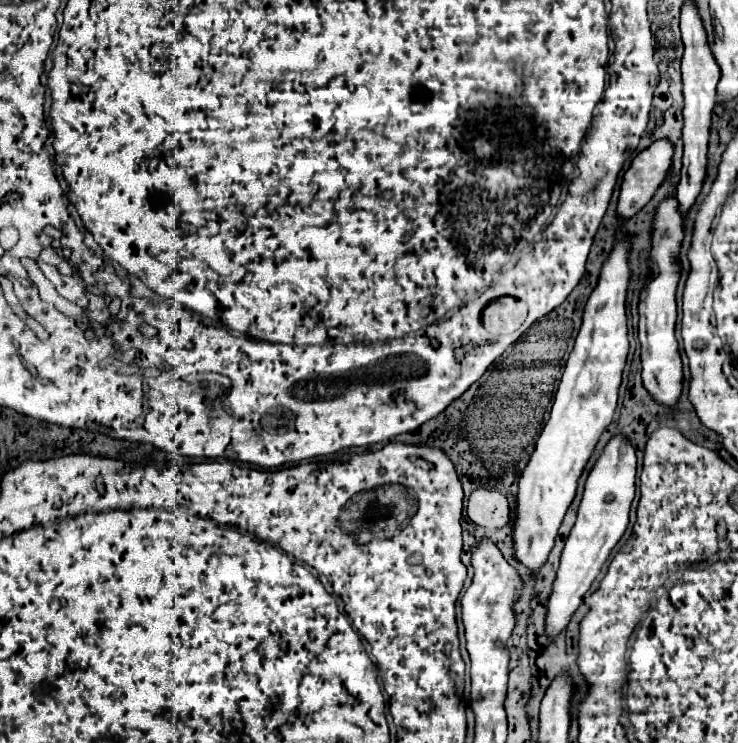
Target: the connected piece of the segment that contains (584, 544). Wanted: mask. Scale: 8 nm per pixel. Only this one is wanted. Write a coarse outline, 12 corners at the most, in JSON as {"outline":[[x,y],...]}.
{"outline":[[611,438],[585,482],[547,602],[551,642],[629,524],[633,446]]}

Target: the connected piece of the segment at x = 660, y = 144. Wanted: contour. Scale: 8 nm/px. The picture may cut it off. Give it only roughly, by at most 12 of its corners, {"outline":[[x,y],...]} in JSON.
{"outline":[[657,140],[623,174],[615,212],[633,218],[671,168],[673,144]]}

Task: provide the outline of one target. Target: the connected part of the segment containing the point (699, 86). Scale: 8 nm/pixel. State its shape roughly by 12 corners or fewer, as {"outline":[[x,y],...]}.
{"outline":[[693,2],[681,10],[685,214],[701,192],[719,68]]}

